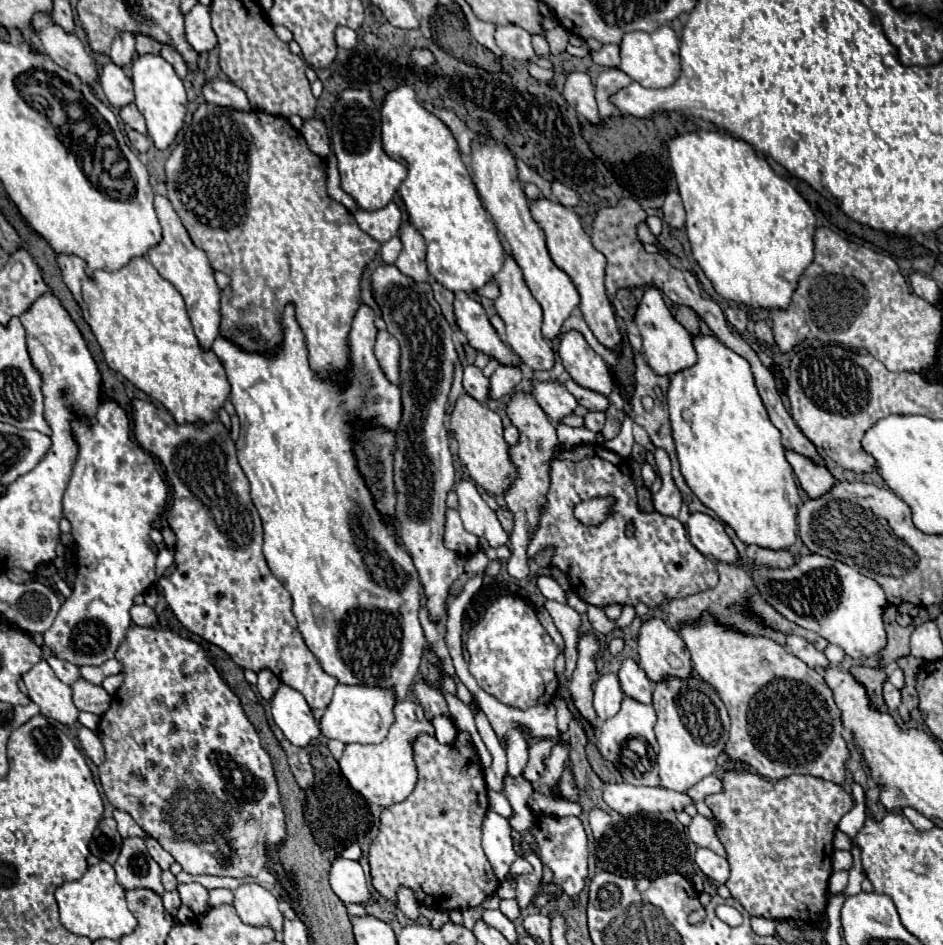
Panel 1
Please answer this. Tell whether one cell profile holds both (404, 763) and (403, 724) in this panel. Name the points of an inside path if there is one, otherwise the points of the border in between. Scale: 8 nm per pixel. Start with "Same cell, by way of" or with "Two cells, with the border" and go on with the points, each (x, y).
Same cell, by way of (398, 742)

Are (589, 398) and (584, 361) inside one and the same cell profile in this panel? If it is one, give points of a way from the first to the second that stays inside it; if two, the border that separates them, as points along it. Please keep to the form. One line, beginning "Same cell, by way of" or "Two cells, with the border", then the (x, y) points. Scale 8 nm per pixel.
Two cells, with the border (571, 377), (580, 386), (608, 397)

